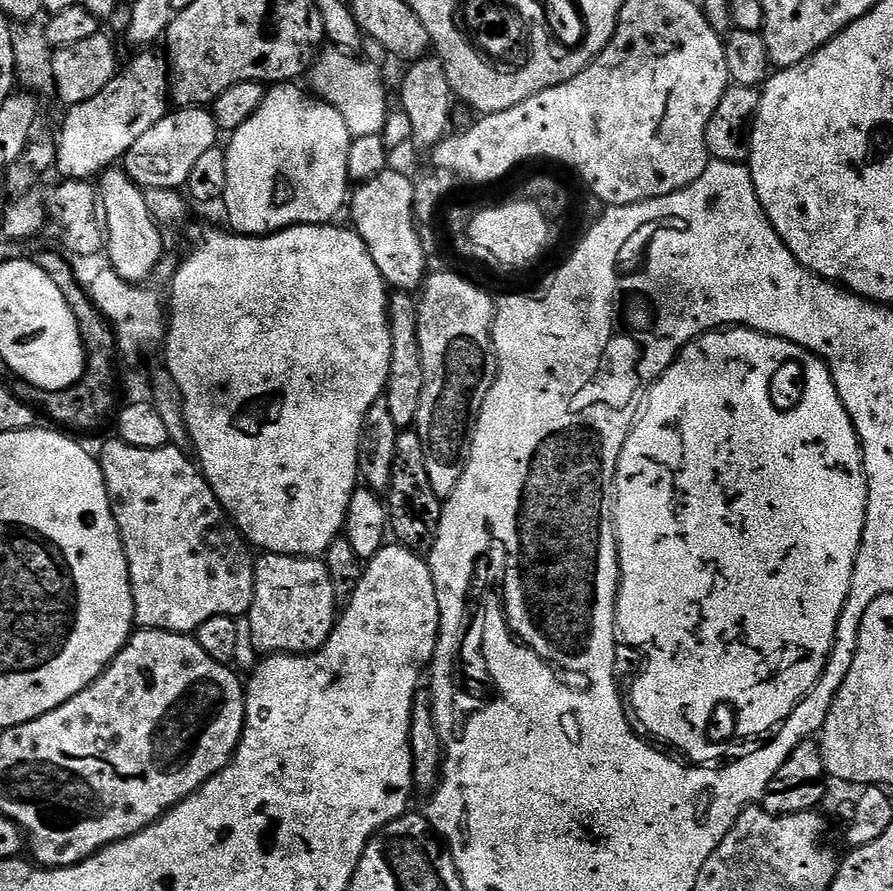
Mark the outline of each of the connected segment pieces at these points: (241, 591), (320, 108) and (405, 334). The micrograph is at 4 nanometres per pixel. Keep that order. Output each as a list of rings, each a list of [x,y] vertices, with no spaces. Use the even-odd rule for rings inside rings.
[[[113,438],[105,442],[98,459],[128,559],[135,623],[144,630],[192,634],[215,616],[240,618],[247,614],[254,598],[253,549],[218,502],[193,457],[175,446],[139,448]]]
[[[281,82],[273,84],[265,91],[258,110],[242,126],[231,133],[229,144],[226,144],[226,190],[222,197],[224,212],[228,215],[227,227],[233,233],[242,236],[267,236],[273,232],[280,232],[283,228],[296,228],[300,224],[327,224],[335,221],[335,216],[340,211],[345,211],[346,201],[350,196],[350,181],[348,178],[348,159],[350,158],[350,146],[354,137],[350,130],[346,130],[346,122],[334,106],[330,106],[325,100],[317,98],[311,91],[300,89],[301,85],[296,82]]]
[[[396,290],[389,295],[388,325],[392,339],[392,361],[390,362],[386,399],[390,418],[394,418],[396,427],[400,430],[408,430],[415,425],[418,406],[422,402],[424,367],[422,366],[422,354],[418,342],[419,313],[418,300],[413,293]]]

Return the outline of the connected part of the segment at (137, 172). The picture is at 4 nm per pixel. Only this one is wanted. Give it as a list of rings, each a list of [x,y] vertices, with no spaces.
[[[207,107],[182,108],[169,111],[168,115],[152,127],[147,134],[142,134],[134,146],[124,155],[122,167],[129,178],[141,188],[152,187],[183,189],[190,178],[190,170],[198,163],[198,158],[206,150],[217,147],[218,129],[216,119]]]

